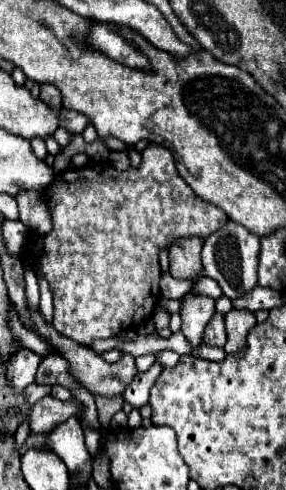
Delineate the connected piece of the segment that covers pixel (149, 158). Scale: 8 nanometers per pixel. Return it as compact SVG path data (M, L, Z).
M149 143L143 151L143 161L141 161L141 167L135 169L127 169L127 171L117 171L111 163L97 163L93 167L81 167L81 169L67 169L63 171L53 183L51 187L45 189L45 201L51 209L51 215L53 215L53 231L45 237L33 237L31 243L29 243L29 255L31 255L31 261L39 261L41 263L41 273L47 277L49 281L49 287L51 287L51 293L53 293L53 327L77 341L79 345L91 345L95 339L107 339L107 337L115 337L115 333L119 329L133 329L141 323L145 323L151 315L153 315L153 307L157 305L159 301L159 283L157 283L157 277L159 277L159 251L161 249L167 249L171 245L173 239L179 239L179 237L209 237L211 233L215 233L215 229L223 227L225 221L227 221L227 215L223 213L223 209L219 209L217 205L213 203L207 203L203 201L201 197L197 197L193 193L193 189L179 177L177 173L177 167L175 167L175 159L173 155L163 147L163 145L157 145L157 143Z

